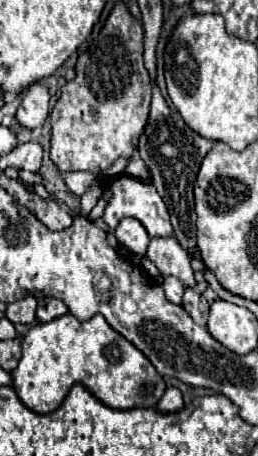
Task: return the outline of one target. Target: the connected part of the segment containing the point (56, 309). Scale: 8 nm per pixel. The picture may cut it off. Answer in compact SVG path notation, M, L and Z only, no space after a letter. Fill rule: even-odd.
M40 297L38 299L38 309L36 309L36 317L40 323L48 323L60 315L66 315L68 309L60 299L54 297Z

